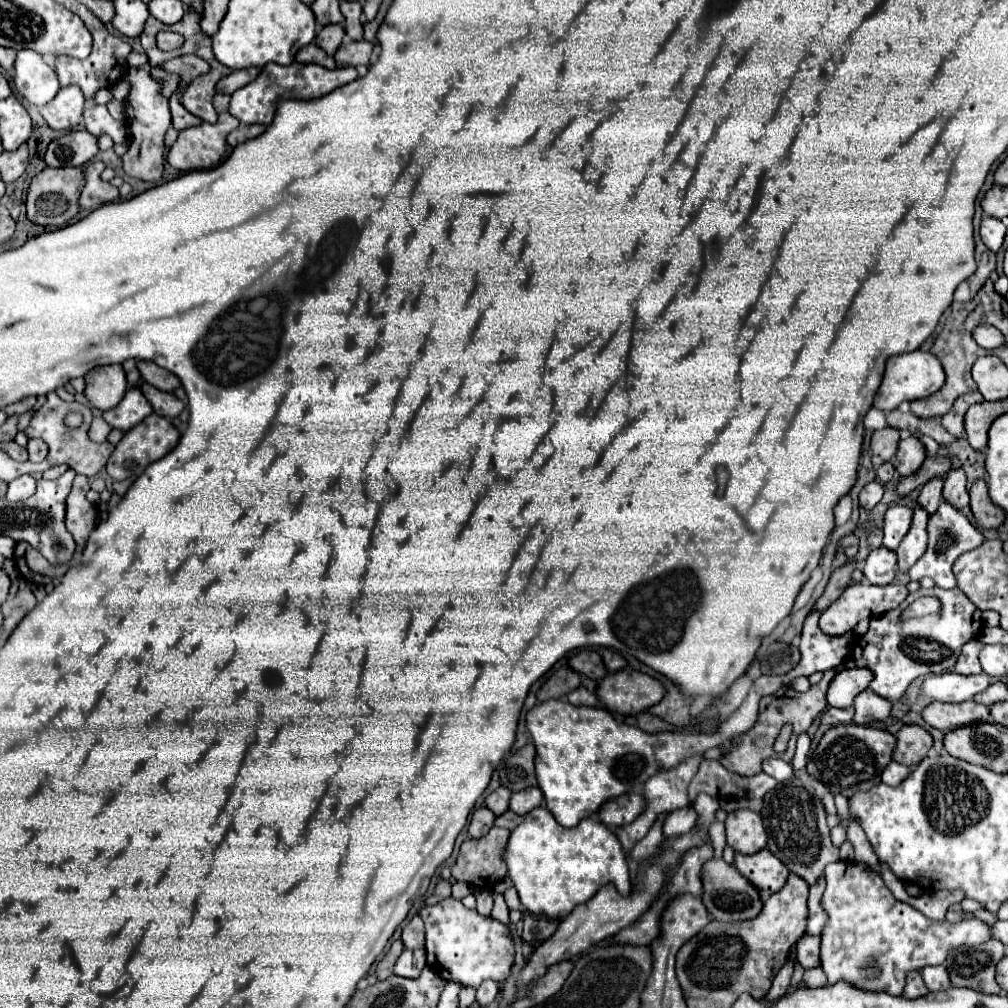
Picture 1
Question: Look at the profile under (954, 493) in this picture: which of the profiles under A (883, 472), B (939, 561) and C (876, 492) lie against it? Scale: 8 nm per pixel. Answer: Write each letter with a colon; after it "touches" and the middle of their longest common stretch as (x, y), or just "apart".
A: apart
B: touches (951, 504)
C: apart

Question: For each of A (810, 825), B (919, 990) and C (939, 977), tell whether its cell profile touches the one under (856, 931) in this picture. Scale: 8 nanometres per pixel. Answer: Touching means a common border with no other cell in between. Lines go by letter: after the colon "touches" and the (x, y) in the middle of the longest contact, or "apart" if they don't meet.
A: touches (829, 864)
B: touches (905, 979)
C: touches (929, 965)

